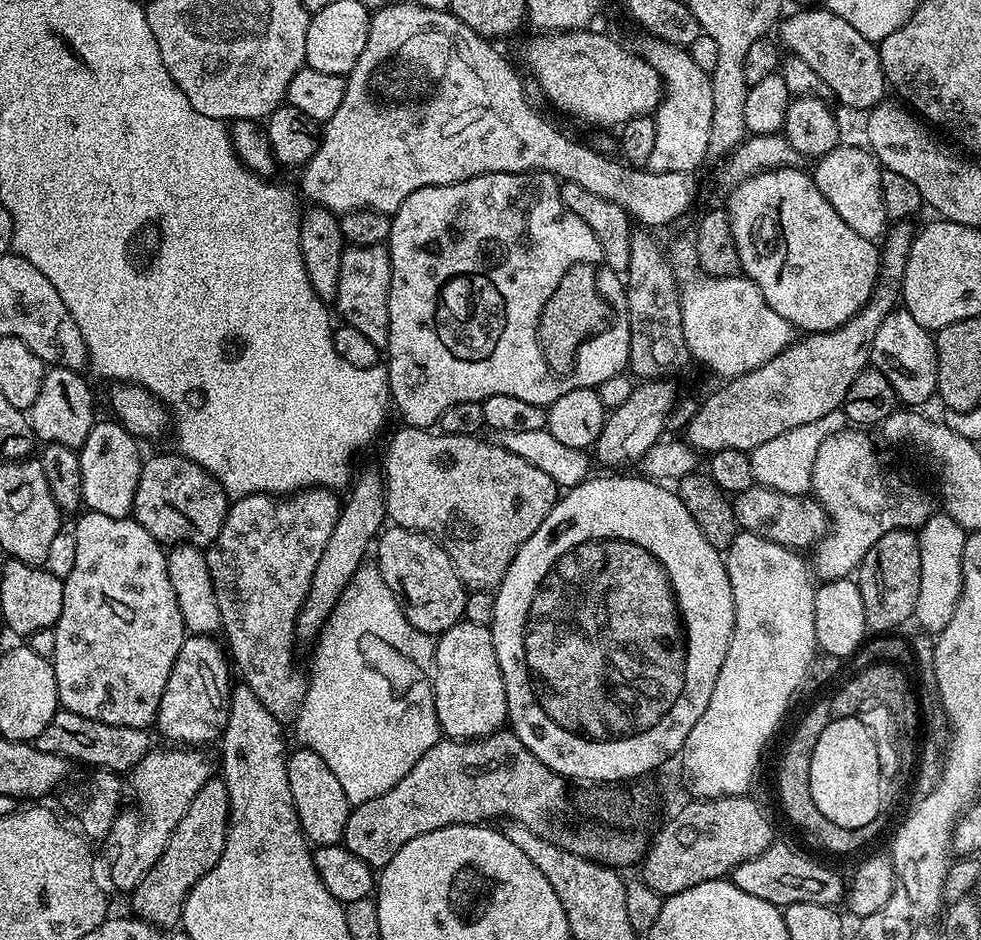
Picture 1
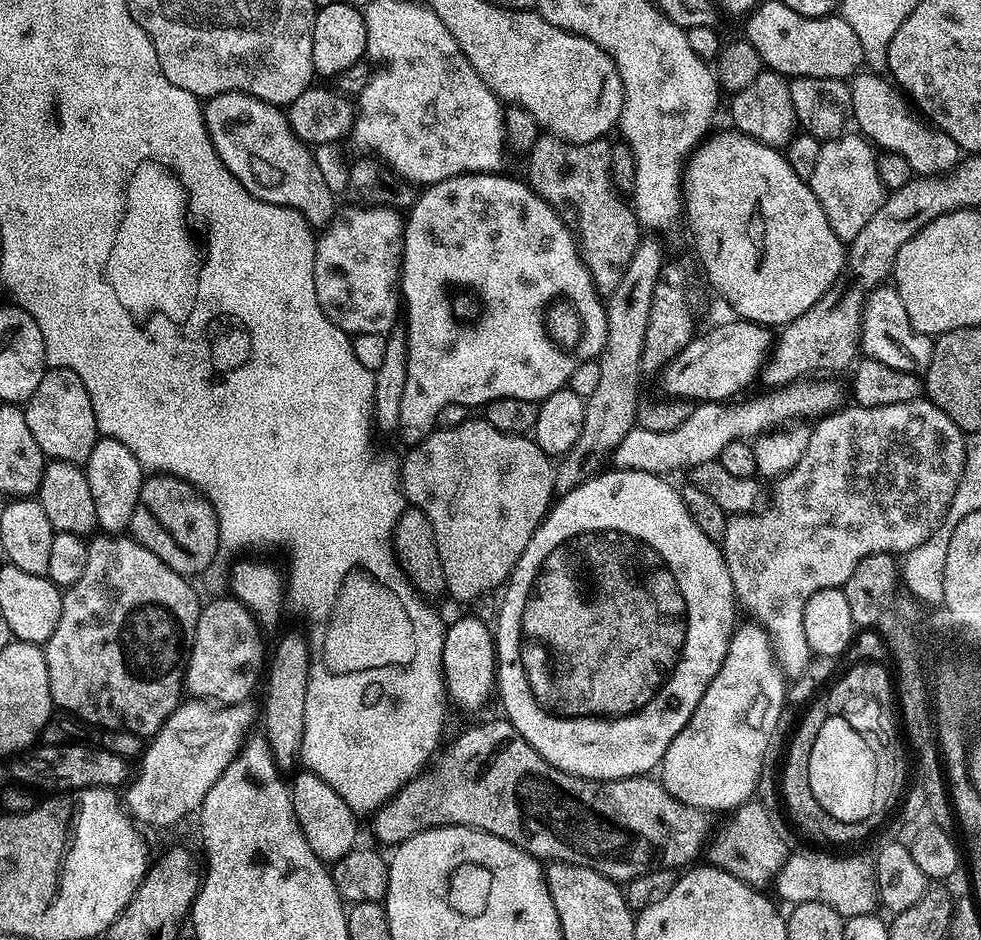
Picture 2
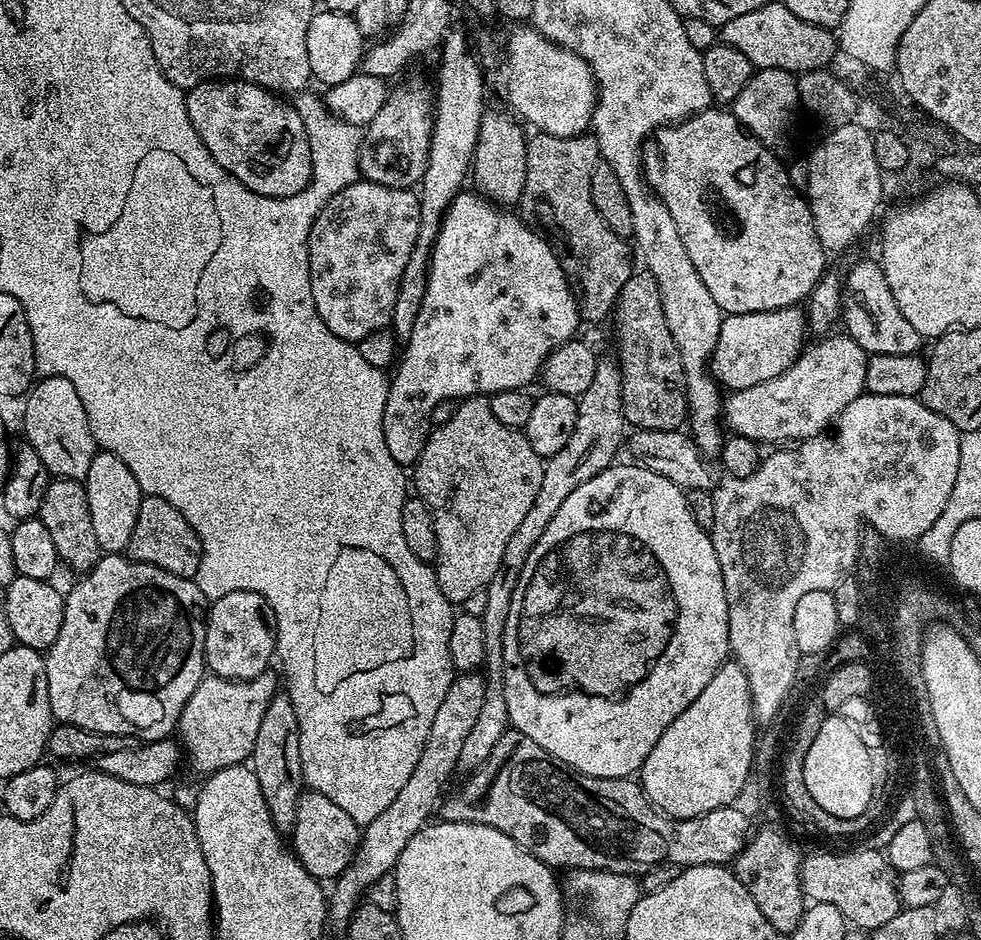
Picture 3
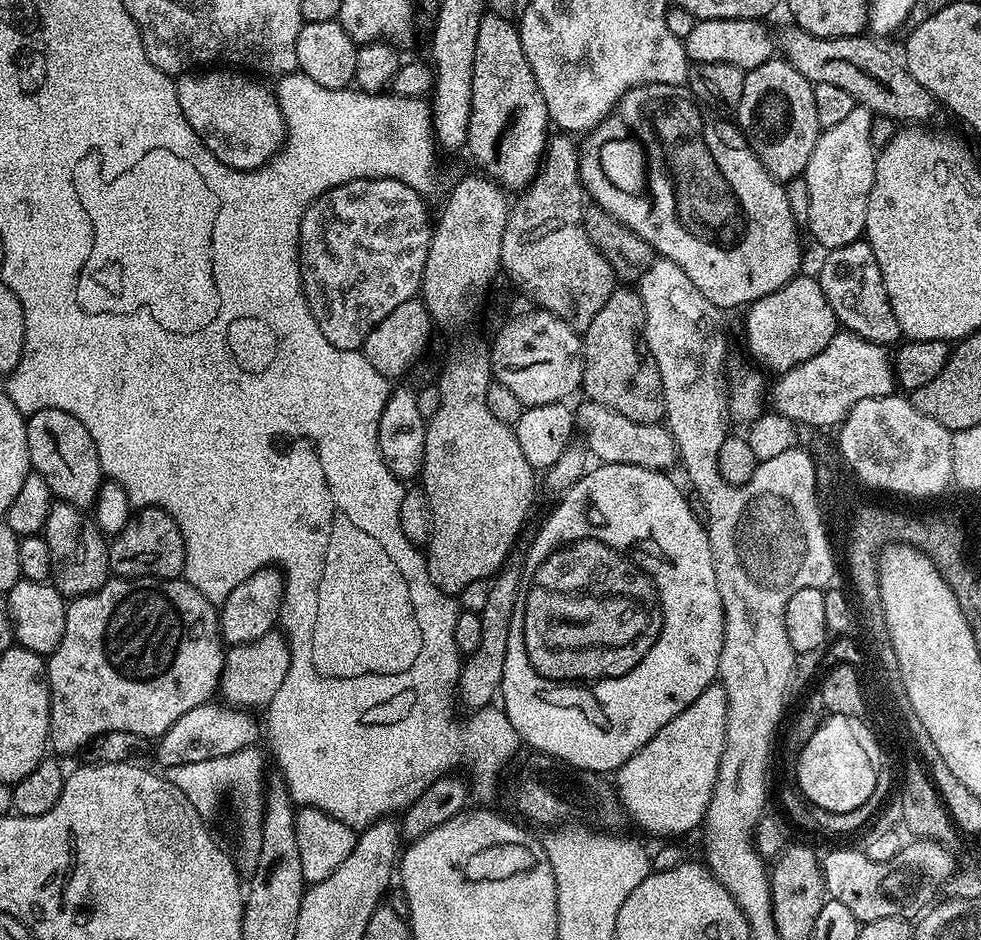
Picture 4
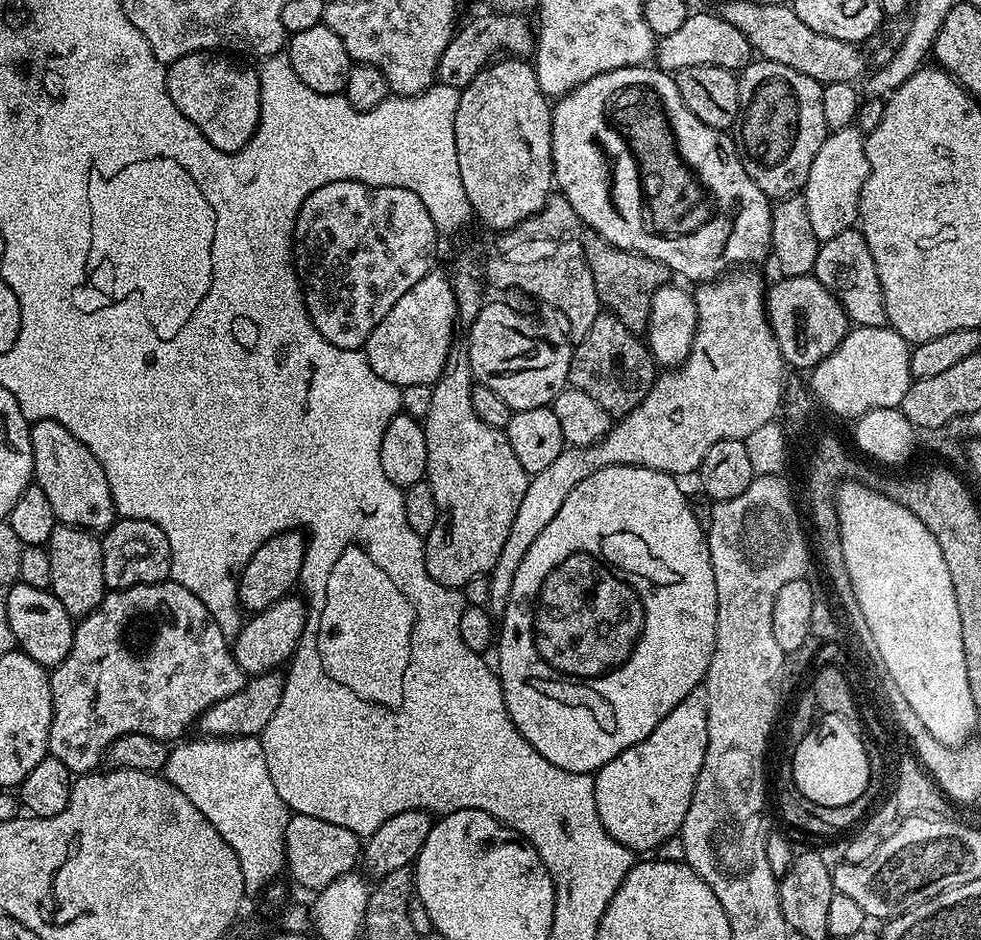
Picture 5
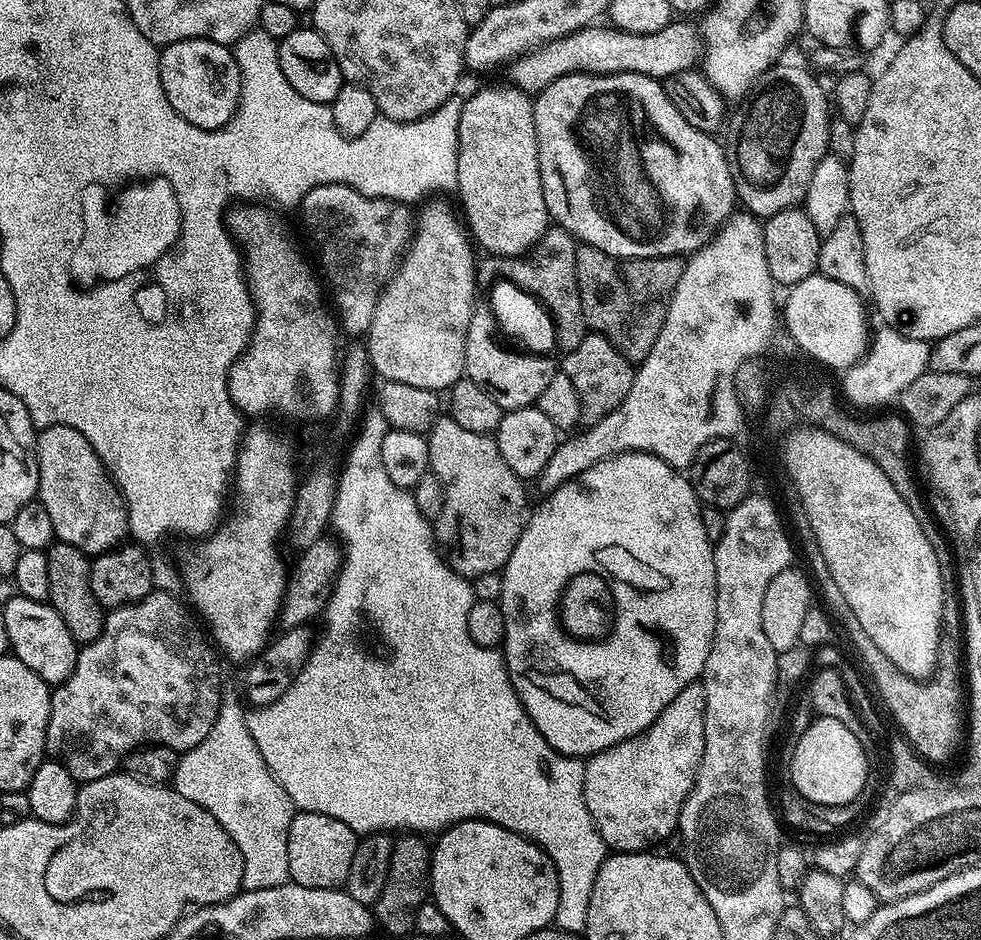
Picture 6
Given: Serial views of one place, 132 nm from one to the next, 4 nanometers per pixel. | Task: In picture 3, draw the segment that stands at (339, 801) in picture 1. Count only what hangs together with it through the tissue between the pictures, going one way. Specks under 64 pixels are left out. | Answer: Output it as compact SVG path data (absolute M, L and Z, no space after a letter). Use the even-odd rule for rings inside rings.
M305 790L298 798L298 815L290 833L290 847L314 879L332 882L352 865L361 831L361 825L356 824L346 810L330 802L326 794Z

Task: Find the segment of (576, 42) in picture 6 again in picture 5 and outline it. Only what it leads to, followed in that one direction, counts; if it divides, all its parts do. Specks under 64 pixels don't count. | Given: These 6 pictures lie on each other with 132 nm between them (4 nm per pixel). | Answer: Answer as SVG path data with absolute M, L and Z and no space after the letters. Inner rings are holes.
M693 11L682 22L682 27L674 30L674 34L659 37L654 53L654 60L661 69L675 74L679 68L686 66L722 66L740 70L749 63L753 55L752 48L746 42L742 30L738 26L730 26L720 15L708 12Z

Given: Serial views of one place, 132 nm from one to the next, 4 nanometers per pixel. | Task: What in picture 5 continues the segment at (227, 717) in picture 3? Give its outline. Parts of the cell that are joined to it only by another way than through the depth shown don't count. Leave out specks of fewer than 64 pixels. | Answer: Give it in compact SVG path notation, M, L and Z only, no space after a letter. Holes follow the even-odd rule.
M296 594L286 595L266 610L249 615L234 643L234 655L240 669L246 674L259 674L287 665L300 644L307 621L308 605Z

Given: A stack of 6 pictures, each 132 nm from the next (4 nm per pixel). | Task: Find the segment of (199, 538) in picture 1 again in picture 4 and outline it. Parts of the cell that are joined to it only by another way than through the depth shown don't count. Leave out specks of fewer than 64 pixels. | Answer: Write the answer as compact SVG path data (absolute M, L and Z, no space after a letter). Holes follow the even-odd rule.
M142 508L128 517L128 525L111 537L108 545L108 570L113 577L125 580L178 580L184 574L184 539L178 530L178 522L161 508Z

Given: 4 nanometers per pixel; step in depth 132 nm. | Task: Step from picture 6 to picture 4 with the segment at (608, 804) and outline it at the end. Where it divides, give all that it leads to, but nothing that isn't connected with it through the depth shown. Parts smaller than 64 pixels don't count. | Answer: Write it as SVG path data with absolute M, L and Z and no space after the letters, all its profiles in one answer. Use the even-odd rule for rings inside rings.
M713 682L682 714L670 718L646 746L616 769L614 791L629 821L656 836L664 836L660 838L680 838L676 836L703 825L726 742L727 709L726 690Z

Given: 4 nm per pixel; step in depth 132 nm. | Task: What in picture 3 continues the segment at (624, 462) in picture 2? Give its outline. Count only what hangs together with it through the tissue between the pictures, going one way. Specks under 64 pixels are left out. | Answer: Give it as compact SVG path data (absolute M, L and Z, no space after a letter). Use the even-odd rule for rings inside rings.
M828 334L817 344L809 343L796 361L778 378L770 378L770 382L758 382L758 386L737 388L732 396L723 401L722 420L729 433L745 436L757 442L764 440L788 440L784 442L799 442L808 440L811 436L819 436L835 421L837 416L850 406L858 397L865 395L866 366L869 353L865 352L854 338L847 334Z

